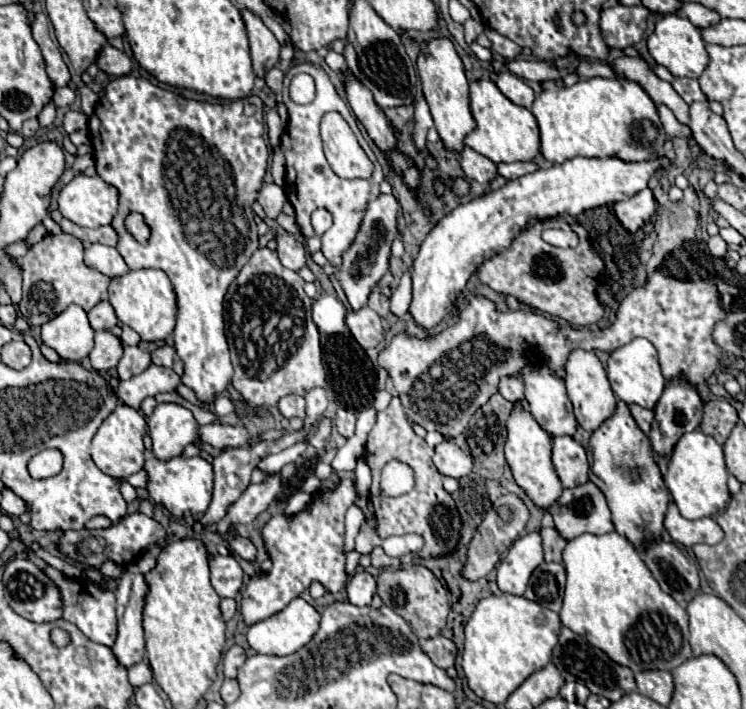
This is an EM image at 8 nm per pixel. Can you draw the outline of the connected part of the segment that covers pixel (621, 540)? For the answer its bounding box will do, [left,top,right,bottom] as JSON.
[559,532,691,672]

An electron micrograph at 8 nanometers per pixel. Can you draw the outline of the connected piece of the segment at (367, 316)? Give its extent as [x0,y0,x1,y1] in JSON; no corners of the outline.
[347,308,383,348]

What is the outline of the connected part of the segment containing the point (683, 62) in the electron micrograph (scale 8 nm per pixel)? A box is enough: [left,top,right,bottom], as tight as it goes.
[647,14,709,78]

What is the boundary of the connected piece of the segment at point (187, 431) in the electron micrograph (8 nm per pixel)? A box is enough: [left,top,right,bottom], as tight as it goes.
[147,402,197,460]

